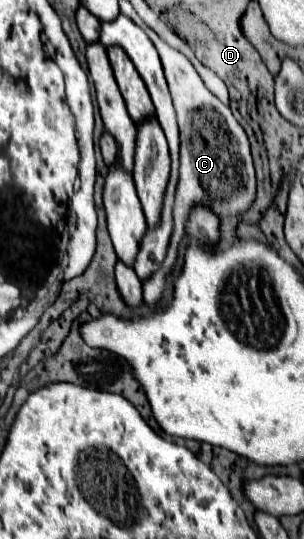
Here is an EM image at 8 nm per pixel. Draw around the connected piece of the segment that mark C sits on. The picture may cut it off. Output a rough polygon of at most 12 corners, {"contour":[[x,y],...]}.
{"contour":[[149,26],[181,138],[173,234],[143,300],[161,298],[191,204],[253,204],[247,134]]}

